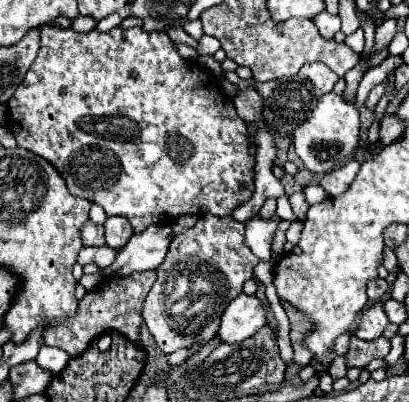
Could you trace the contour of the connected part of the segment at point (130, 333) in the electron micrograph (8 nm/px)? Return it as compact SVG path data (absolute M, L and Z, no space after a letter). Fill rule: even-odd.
M156 271L132 273L126 277L118 277L118 275L106 277L92 291L88 291L84 295L76 313L72 317L68 317L68 321L58 321L58 323L44 329L44 337L42 337L44 345L60 347L70 357L80 357L92 341L96 341L98 337L112 333L112 331L118 331L128 341L136 343L138 341L138 329L142 325L140 309L144 305L144 297L148 295L148 289L154 285L154 281L156 281Z

